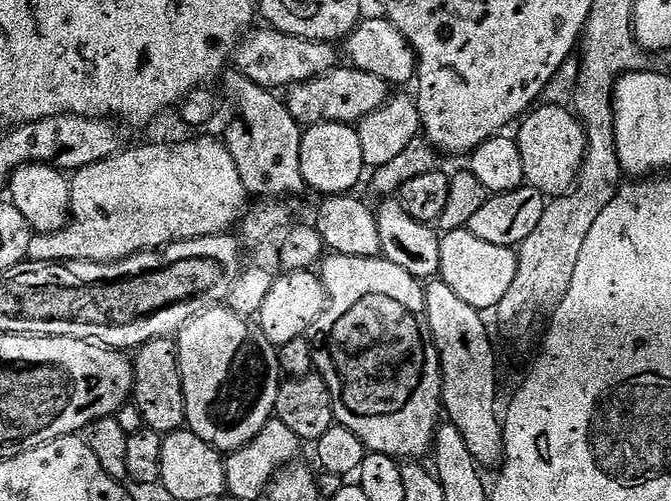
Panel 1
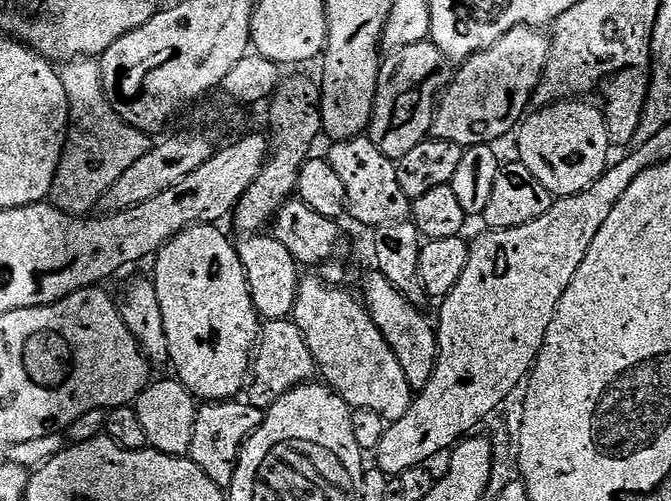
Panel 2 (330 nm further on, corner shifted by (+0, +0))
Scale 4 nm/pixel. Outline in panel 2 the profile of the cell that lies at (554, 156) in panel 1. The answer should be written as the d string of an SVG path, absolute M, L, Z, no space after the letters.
M577 98L549 104L536 110L536 113L533 111L519 125L519 163L525 164L530 174L534 174L534 178L538 178L538 182L542 182L553 197L573 196L586 190L607 170L610 163L608 124L604 113L597 105L595 108L588 103L592 102Z

